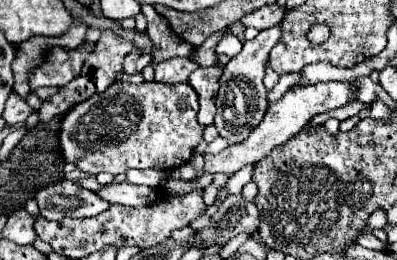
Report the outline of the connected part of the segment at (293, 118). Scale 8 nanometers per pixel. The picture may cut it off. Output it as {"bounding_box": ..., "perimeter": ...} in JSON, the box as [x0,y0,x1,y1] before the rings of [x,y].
{"bounding_box":[166,80,357,180],"perimeter":[[[331,80],[331,82],[319,82],[319,84],[309,84],[309,86],[295,86],[291,90],[287,90],[277,102],[273,102],[269,106],[269,110],[265,112],[265,118],[261,120],[259,126],[253,128],[253,132],[239,144],[235,146],[229,146],[225,148],[223,152],[219,154],[203,154],[205,158],[205,168],[201,172],[197,172],[189,163],[183,164],[173,170],[166,171],[166,179],[173,180],[190,180],[203,174],[203,172],[209,172],[209,174],[215,174],[215,172],[223,172],[223,174],[233,174],[237,172],[239,168],[243,168],[245,164],[253,164],[253,162],[259,162],[263,160],[275,146],[281,146],[283,142],[287,142],[289,138],[293,138],[295,134],[299,134],[309,122],[313,116],[321,114],[321,112],[329,112],[333,108],[339,108],[339,106],[345,106],[347,102],[353,102],[357,100],[355,98],[355,92],[357,92],[357,80],[345,80],[345,82],[337,82],[337,80]]]}

